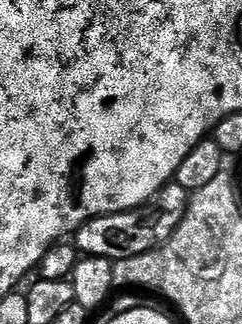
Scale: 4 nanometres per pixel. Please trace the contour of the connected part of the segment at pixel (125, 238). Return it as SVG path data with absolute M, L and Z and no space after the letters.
M176 180L168 182L150 202L145 202L139 208L84 222L77 229L75 245L86 258L106 258L114 263L127 260L131 256L143 256L145 252L151 252L171 240L171 236L185 218L190 197L186 190L179 188Z

